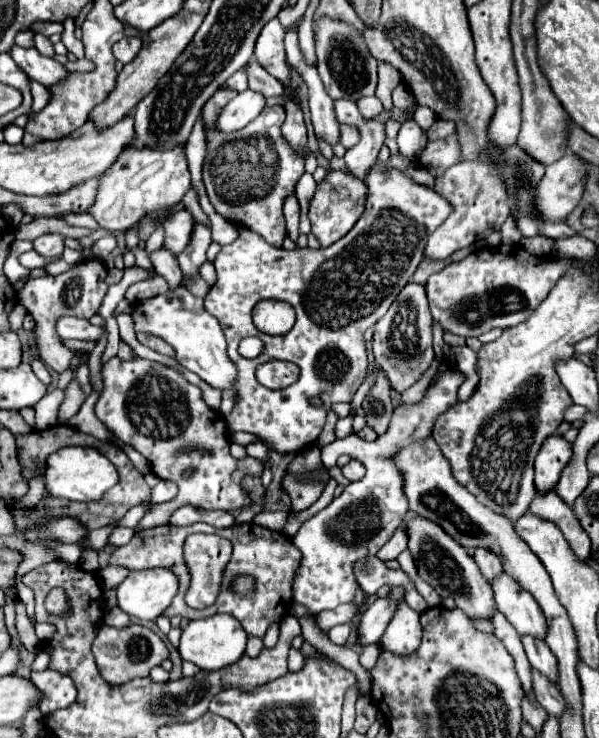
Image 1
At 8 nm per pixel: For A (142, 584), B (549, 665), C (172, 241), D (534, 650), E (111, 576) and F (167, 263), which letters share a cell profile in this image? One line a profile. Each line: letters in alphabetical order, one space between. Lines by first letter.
A
B D
C
E
F

